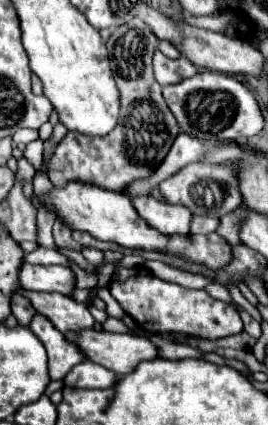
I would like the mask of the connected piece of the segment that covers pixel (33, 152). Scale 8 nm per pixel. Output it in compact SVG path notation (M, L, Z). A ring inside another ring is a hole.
M36 139L36 141L28 143L26 149L24 149L24 157L26 157L34 167L36 167L36 171L40 171L42 151L44 151L44 139Z

